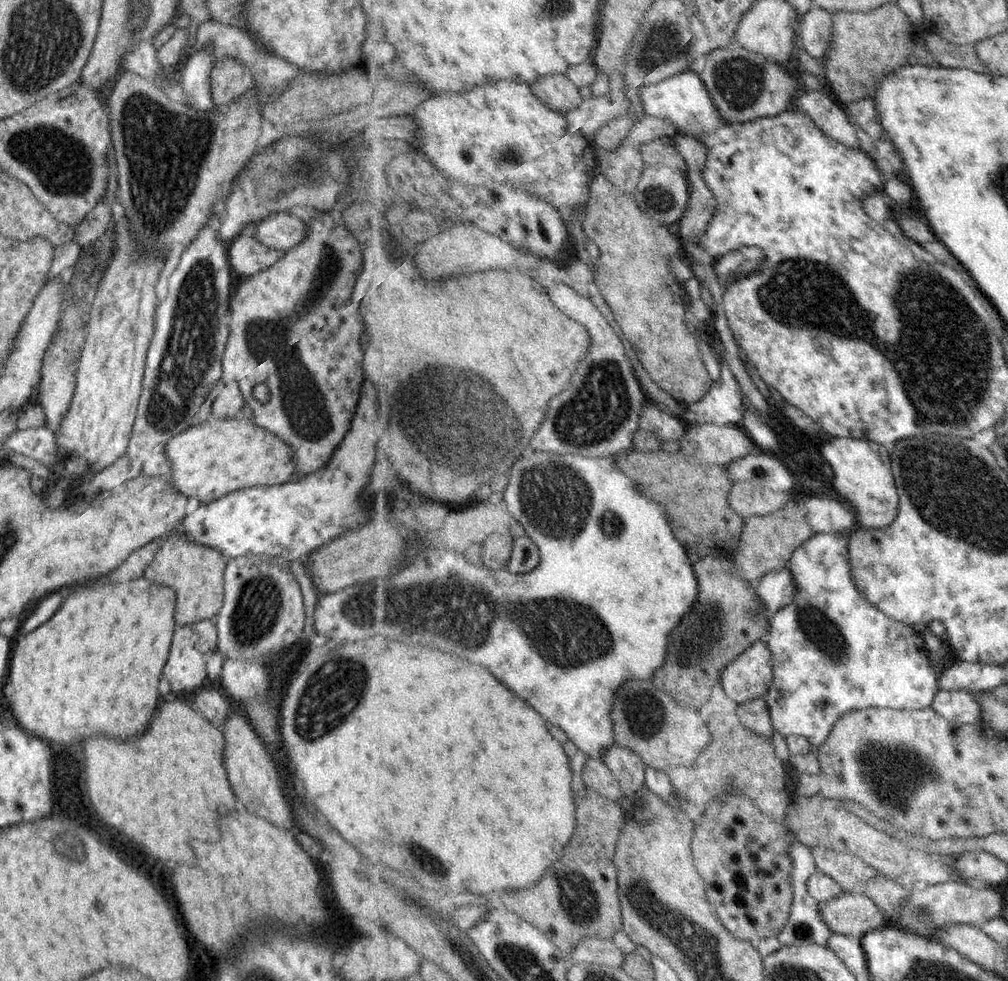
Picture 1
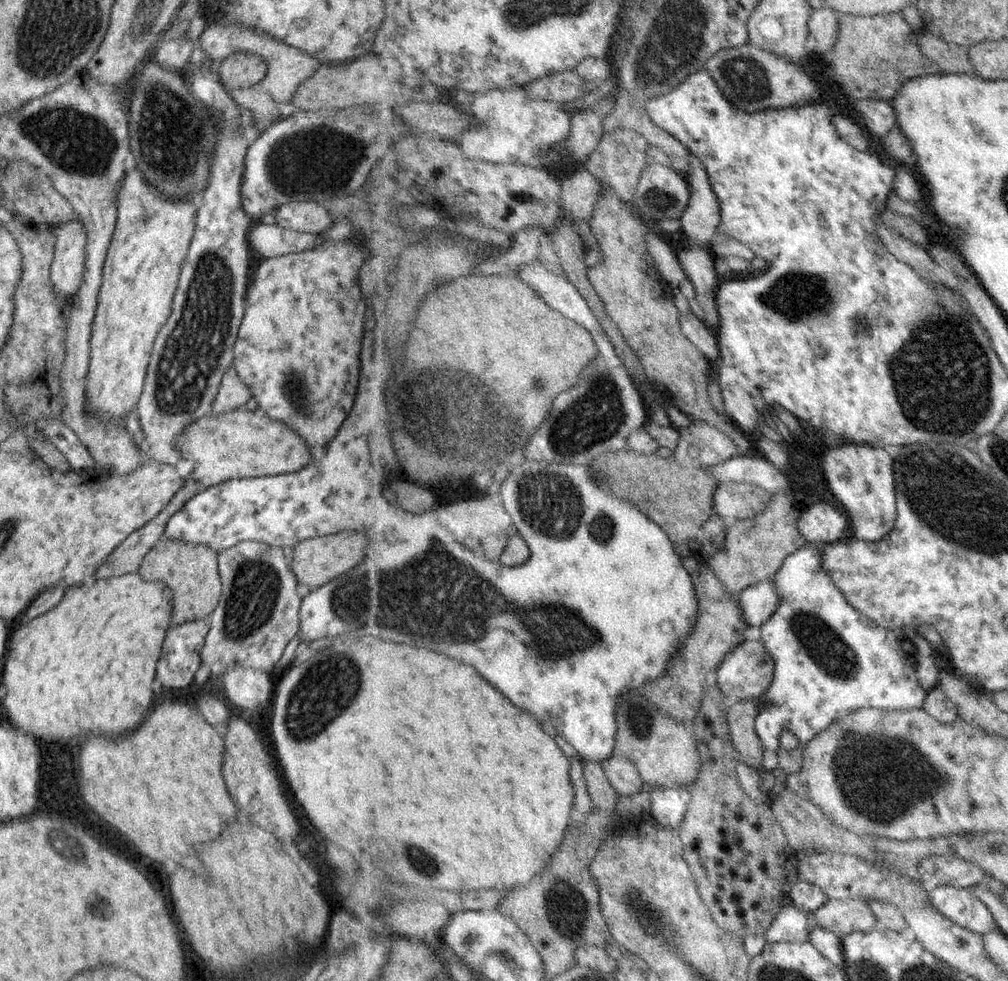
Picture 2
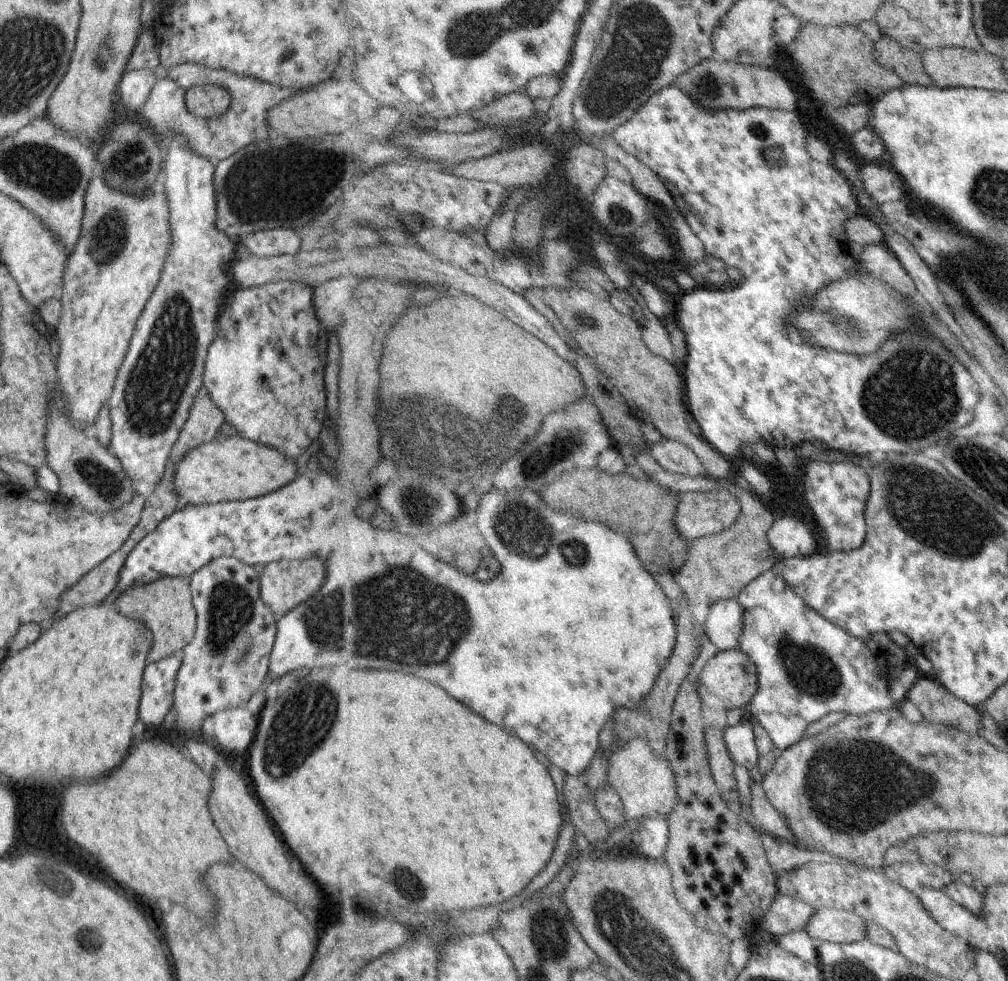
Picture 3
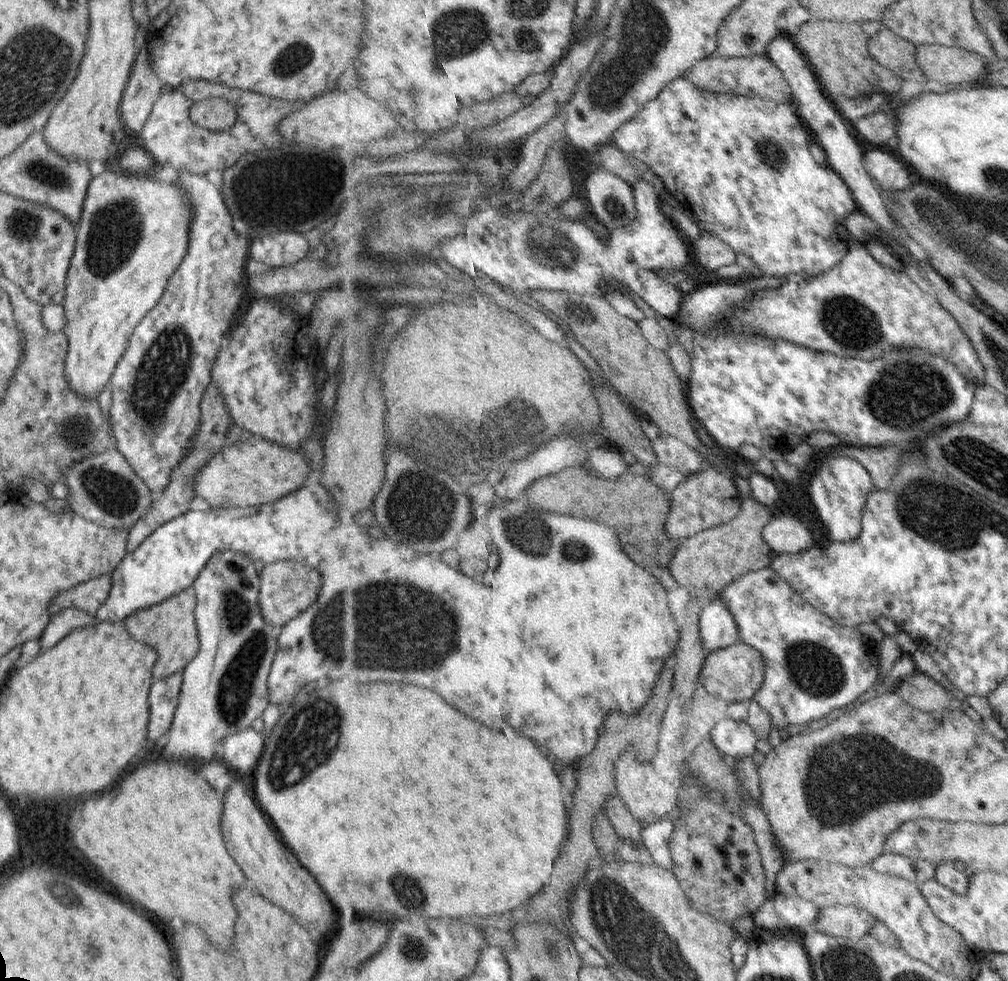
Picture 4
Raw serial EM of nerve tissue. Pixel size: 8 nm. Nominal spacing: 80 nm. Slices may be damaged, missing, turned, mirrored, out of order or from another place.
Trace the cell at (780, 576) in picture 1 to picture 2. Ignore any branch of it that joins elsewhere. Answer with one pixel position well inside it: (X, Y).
(759, 603)

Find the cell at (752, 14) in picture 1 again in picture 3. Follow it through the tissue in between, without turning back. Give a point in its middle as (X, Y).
(748, 36)

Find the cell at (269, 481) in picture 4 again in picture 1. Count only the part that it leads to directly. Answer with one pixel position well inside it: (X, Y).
(219, 456)

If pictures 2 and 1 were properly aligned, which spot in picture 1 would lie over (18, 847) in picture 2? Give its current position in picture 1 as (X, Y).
(29, 860)

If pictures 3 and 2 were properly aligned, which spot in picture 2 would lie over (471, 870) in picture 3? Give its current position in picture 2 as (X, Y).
(490, 851)

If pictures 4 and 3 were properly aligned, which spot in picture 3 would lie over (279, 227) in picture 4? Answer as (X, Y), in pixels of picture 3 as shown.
(278, 220)

